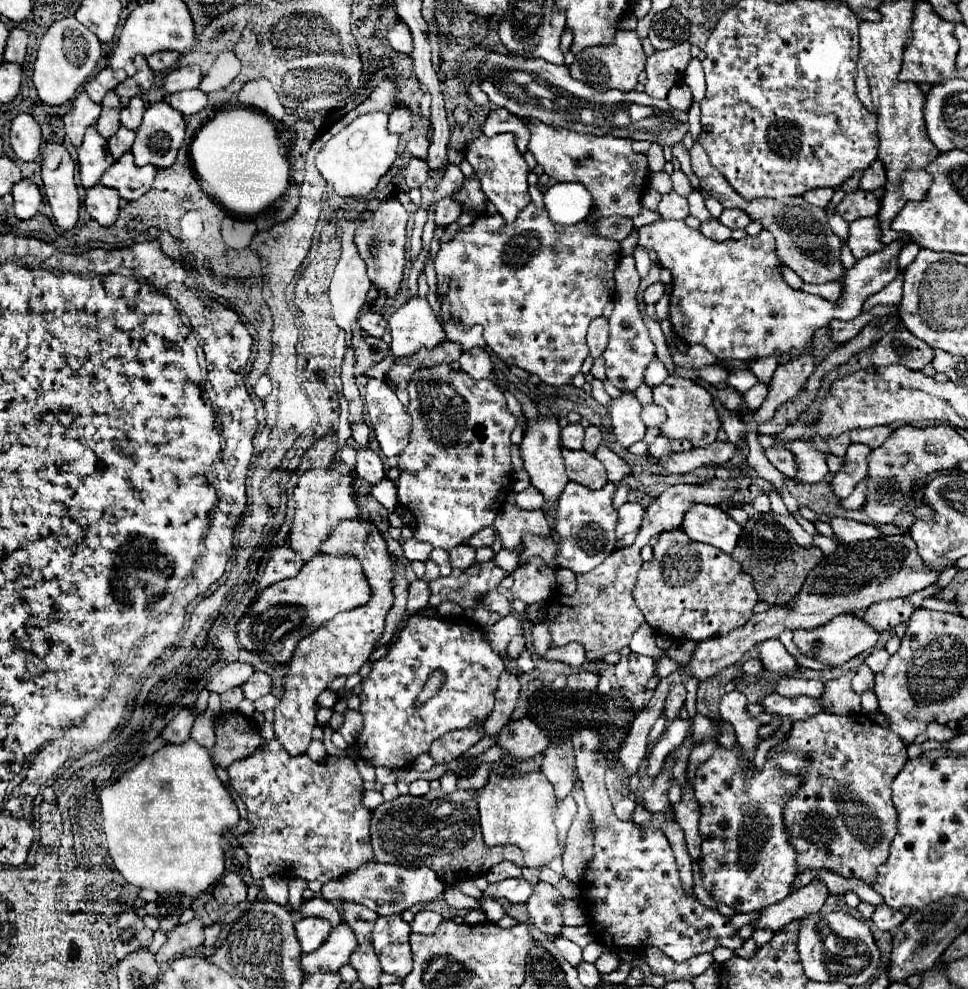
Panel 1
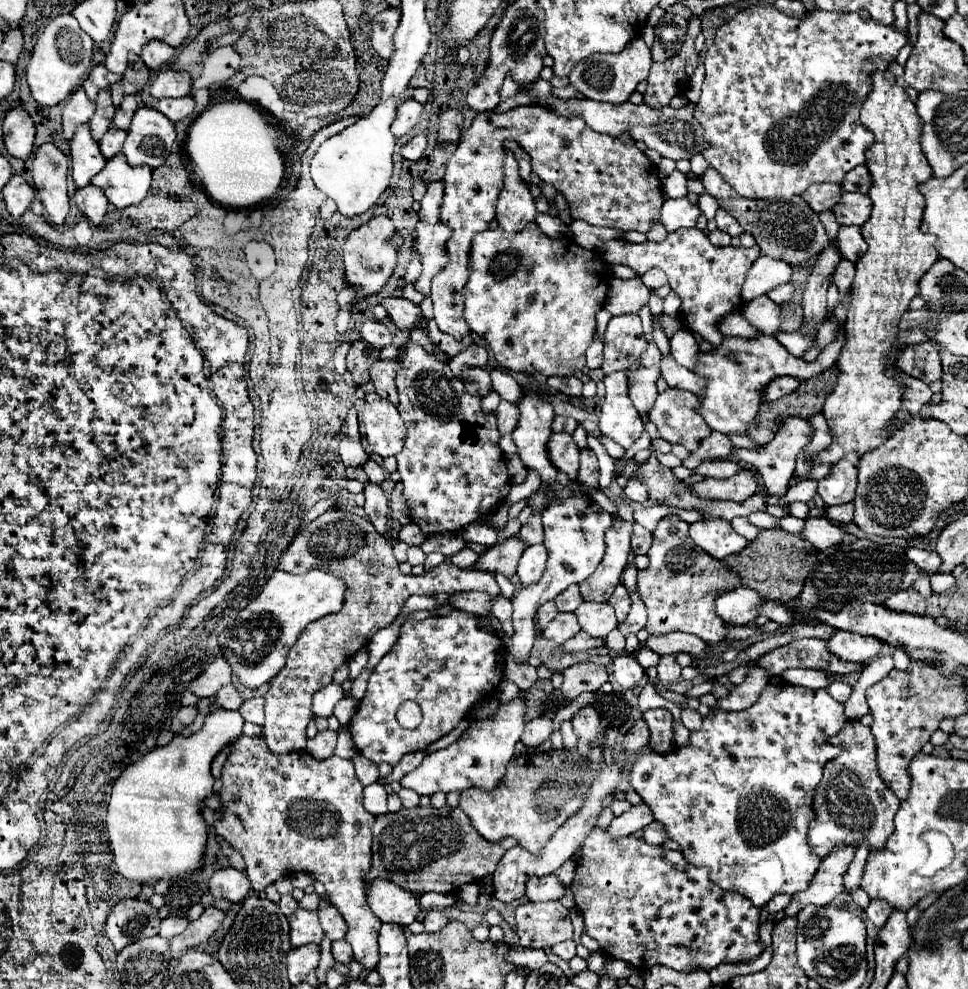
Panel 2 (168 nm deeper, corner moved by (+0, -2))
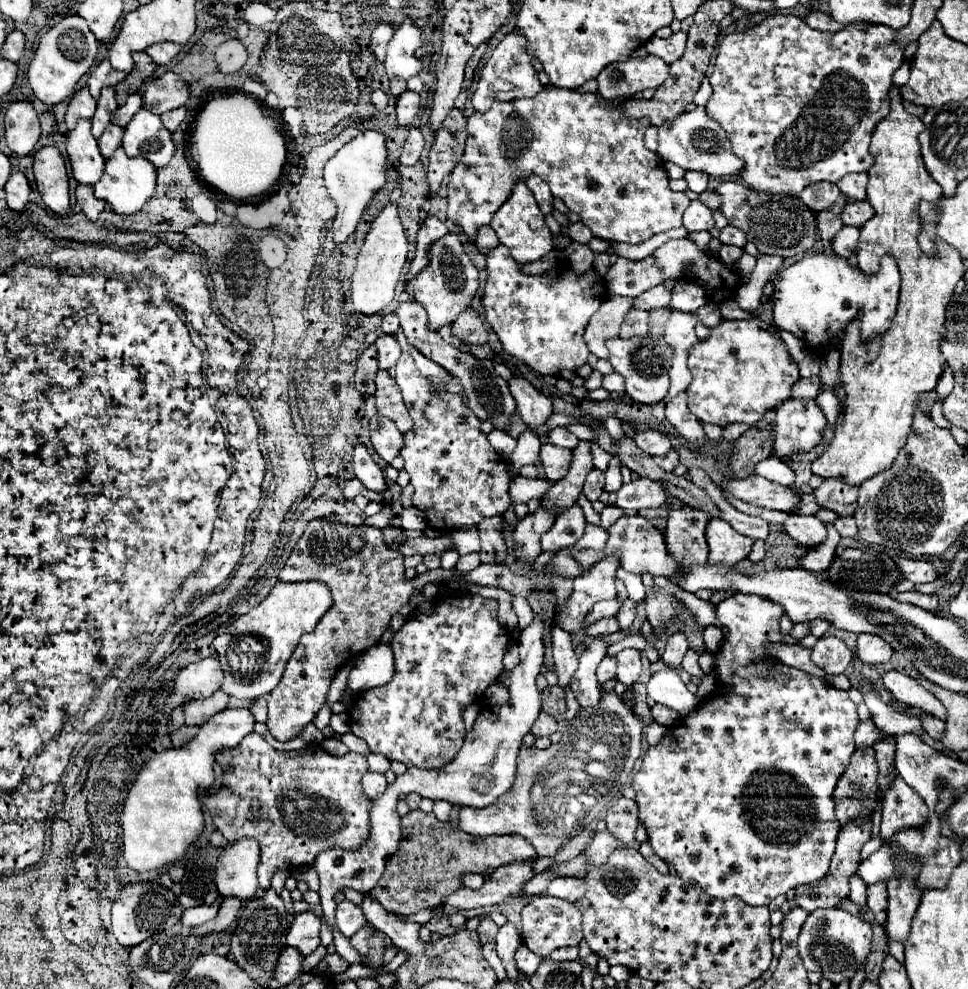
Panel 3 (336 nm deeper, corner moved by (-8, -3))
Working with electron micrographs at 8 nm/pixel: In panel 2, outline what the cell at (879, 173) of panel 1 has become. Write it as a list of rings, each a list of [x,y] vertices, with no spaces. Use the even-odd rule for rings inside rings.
[[[867,166],[853,168],[849,174],[845,174],[845,182],[841,182],[841,188],[845,192],[859,192],[859,194],[867,194],[869,186],[871,186],[871,174]]]

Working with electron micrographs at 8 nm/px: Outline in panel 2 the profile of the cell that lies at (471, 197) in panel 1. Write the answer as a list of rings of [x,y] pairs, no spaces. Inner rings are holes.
[[[537,104],[513,108],[507,112],[493,112],[493,110],[479,112],[471,128],[463,132],[457,150],[453,152],[443,176],[445,196],[441,206],[441,222],[445,222],[445,226],[453,230],[453,236],[447,242],[447,252],[451,262],[445,266],[445,270],[439,276],[435,276],[431,286],[431,300],[435,304],[435,322],[441,332],[451,334],[455,340],[461,340],[471,334],[463,318],[463,286],[465,280],[469,278],[469,250],[471,250],[473,236],[477,232],[483,232],[487,224],[495,218],[495,202],[503,186],[503,162],[505,162],[507,140],[517,142],[523,150],[527,150],[527,154],[531,156],[533,174],[537,174],[543,182],[555,186],[555,190],[565,196],[573,220],[585,220],[591,226],[617,228],[621,232],[629,232],[629,230],[649,232],[653,224],[661,222],[659,216],[661,216],[661,206],[665,202],[665,196],[657,174],[657,166],[635,146],[631,134],[621,134],[621,136],[601,134],[585,126],[585,120],[581,116],[561,116]]]

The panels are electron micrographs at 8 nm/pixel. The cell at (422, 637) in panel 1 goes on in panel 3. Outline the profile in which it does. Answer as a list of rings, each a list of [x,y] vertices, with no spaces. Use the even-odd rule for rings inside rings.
[[[459,593],[445,599],[435,607],[433,615],[415,613],[393,637],[391,649],[395,655],[395,675],[383,685],[365,691],[349,713],[351,733],[365,739],[373,753],[385,755],[389,761],[401,761],[407,767],[435,769],[459,751],[465,739],[463,711],[473,705],[489,685],[493,685],[505,671],[503,655],[507,653],[509,639],[503,639],[503,629],[497,623],[497,601],[481,595]]]

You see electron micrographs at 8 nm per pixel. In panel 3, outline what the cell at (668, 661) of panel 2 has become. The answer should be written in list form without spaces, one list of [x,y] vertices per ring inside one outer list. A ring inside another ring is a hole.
[[[673,633],[667,641],[667,647],[665,647],[661,659],[669,669],[681,669],[681,663],[683,663],[683,657],[685,657],[687,649],[689,649],[689,645],[687,645],[685,635],[683,633]]]

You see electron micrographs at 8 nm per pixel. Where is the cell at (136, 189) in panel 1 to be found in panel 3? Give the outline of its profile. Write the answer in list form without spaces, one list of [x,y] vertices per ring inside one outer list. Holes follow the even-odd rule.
[[[119,147],[105,163],[105,173],[103,177],[93,185],[97,199],[103,199],[111,205],[111,209],[117,215],[131,215],[137,213],[145,207],[145,203],[149,203],[149,199],[155,193],[155,185],[157,185],[157,173],[153,163],[149,163],[147,159],[141,157],[127,157],[125,151]]]

